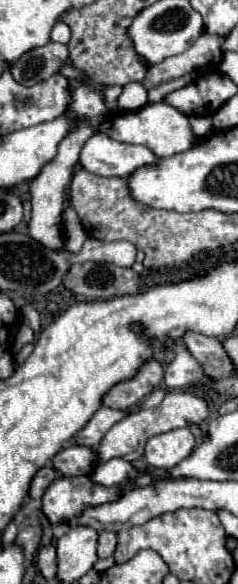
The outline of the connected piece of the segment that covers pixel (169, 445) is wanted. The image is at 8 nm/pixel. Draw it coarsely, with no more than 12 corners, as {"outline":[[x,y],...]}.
{"outline":[[187,427],[147,441],[145,459],[171,469],[189,457],[195,437]]}

